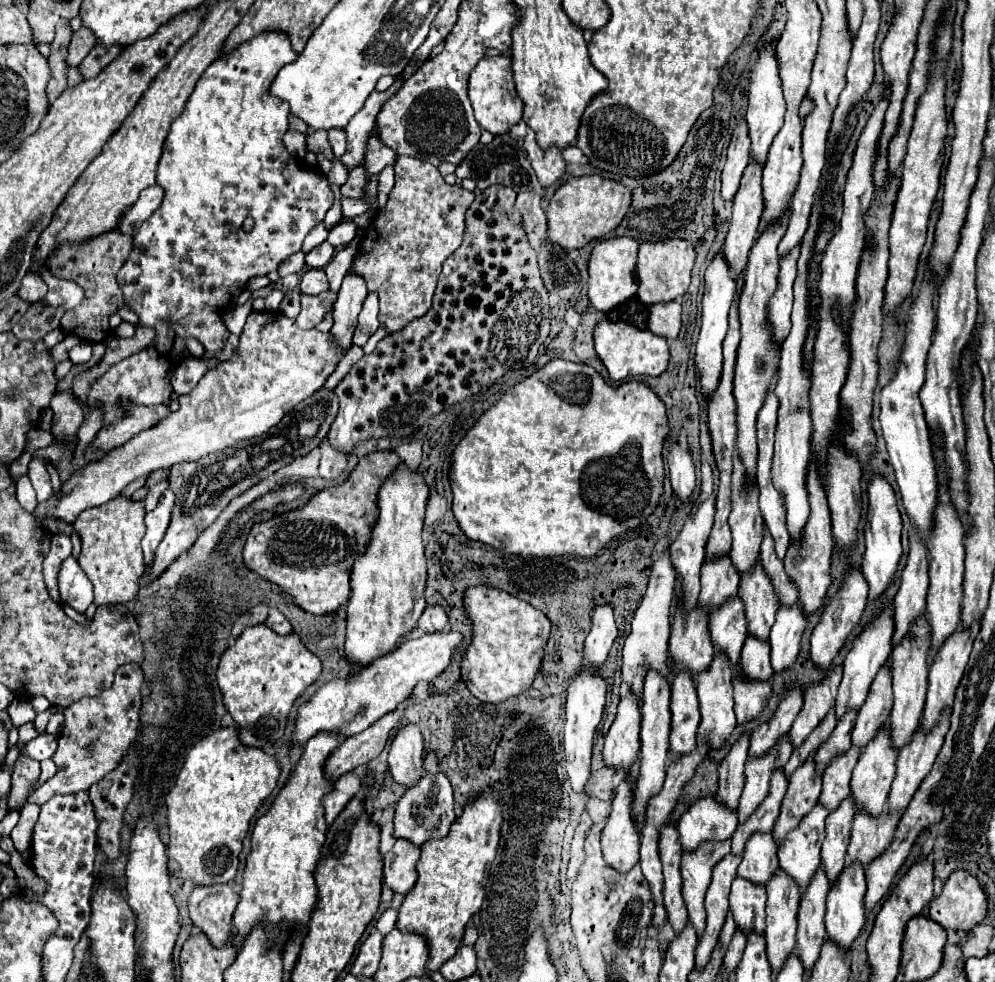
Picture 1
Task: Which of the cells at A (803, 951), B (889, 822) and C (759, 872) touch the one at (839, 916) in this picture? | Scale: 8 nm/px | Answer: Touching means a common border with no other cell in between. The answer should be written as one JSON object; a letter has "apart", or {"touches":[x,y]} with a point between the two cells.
{"A":{"touches":[825,910]},"B":{"touches":[857,862]},"C":"apart"}

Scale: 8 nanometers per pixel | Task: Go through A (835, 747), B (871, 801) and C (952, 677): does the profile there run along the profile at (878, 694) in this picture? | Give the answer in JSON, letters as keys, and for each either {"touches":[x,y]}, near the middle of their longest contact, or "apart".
{"A":{"touches":[852,727]},"B":{"touches":[875,736]},"C":"apart"}

